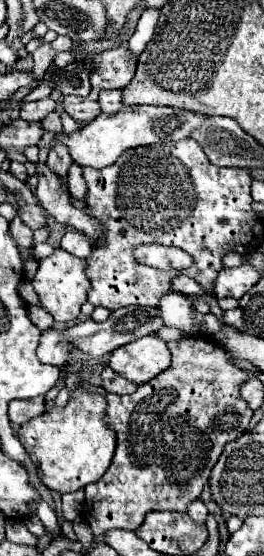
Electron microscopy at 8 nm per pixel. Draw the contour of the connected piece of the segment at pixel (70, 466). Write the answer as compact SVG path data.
M76 388L64 408L52 408L44 416L34 418L20 428L18 440L34 460L34 466L40 470L40 480L46 488L68 494L102 478L116 448L114 432L106 426L104 412L104 396L90 394L86 388Z

